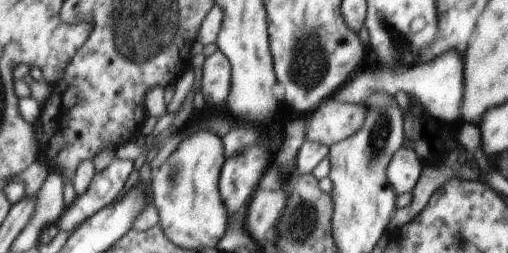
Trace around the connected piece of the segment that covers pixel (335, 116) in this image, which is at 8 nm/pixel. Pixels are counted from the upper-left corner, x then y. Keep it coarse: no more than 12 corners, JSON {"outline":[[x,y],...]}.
{"outline":[[327,99],[306,117],[306,140],[329,147],[355,133],[365,105]]}

